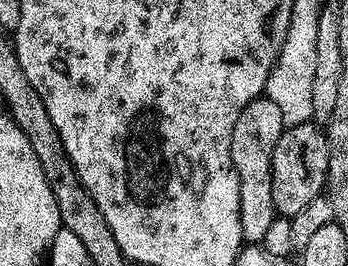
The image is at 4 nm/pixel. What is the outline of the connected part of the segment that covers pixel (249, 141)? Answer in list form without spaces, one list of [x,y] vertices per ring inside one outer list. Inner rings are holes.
[[[267,96],[255,98],[244,109],[242,116],[238,116],[238,124],[234,124],[232,163],[240,173],[242,217],[245,223],[252,224],[255,218],[267,219],[273,213],[270,163],[272,149],[276,147],[276,141],[280,139],[280,134],[285,128],[278,104],[274,104],[274,100],[270,100]]]

